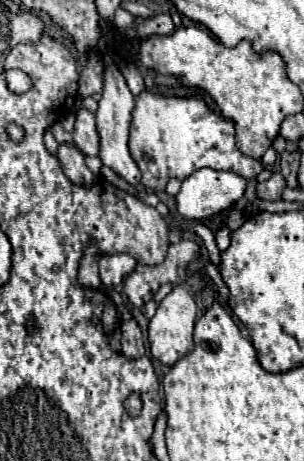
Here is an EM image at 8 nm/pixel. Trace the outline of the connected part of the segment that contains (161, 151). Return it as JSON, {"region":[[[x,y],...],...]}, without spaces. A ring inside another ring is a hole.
{"region":[[[144,91],[136,97],[136,107],[134,107],[132,125],[130,125],[130,153],[142,171],[142,185],[156,193],[162,193],[166,189],[168,179],[172,179],[172,177],[186,179],[188,175],[192,175],[194,171],[198,171],[202,167],[210,167],[216,171],[234,169],[234,173],[238,173],[244,179],[252,179],[262,171],[260,161],[246,157],[244,153],[238,151],[236,139],[234,139],[234,123],[226,121],[222,115],[210,111],[202,99],[162,97],[162,95],[152,95],[148,91]]]}

